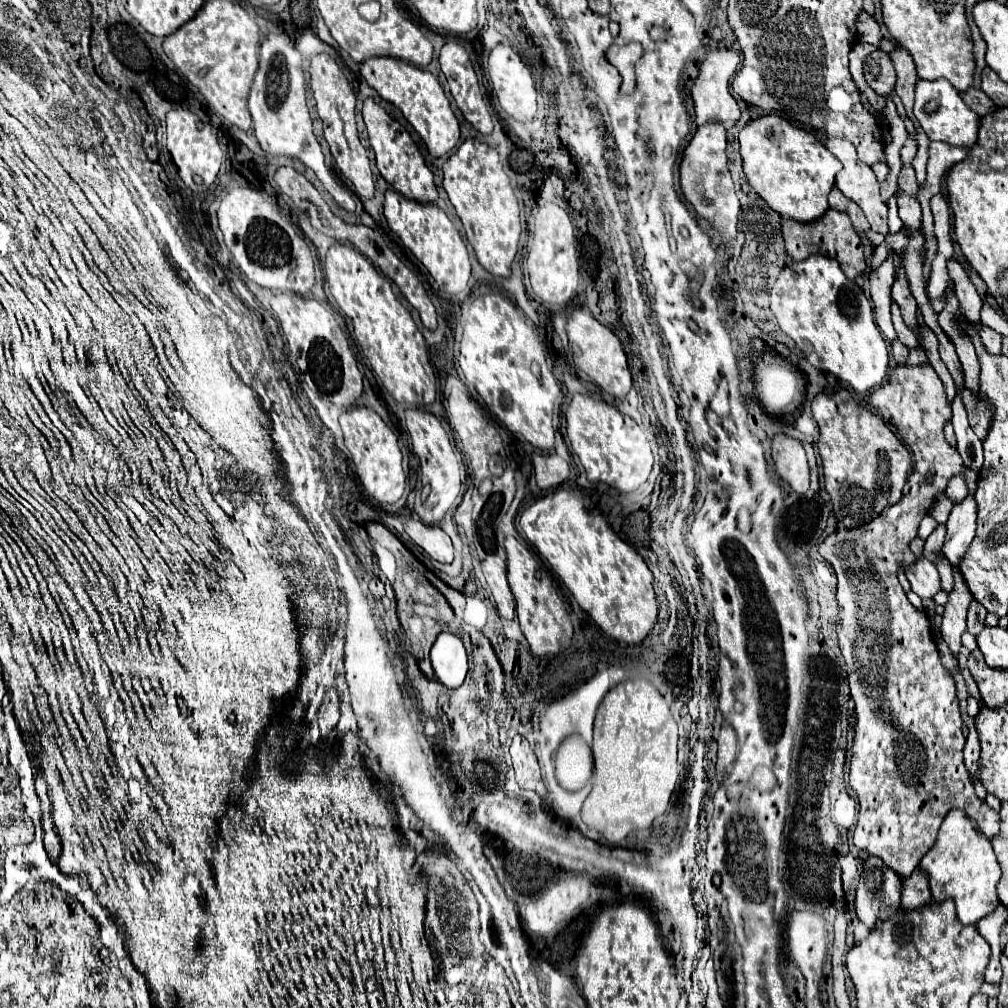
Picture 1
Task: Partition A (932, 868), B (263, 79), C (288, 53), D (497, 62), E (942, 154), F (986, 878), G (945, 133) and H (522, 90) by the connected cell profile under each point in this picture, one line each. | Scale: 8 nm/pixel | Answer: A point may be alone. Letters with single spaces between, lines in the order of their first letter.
A F
B C
D H
E
G

